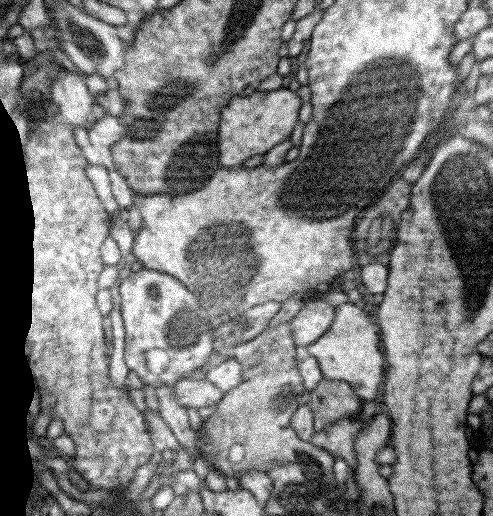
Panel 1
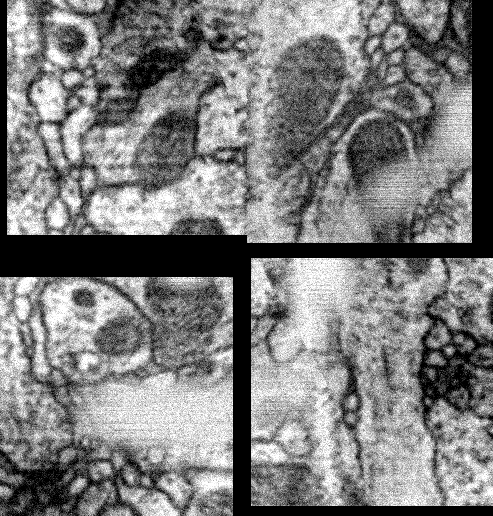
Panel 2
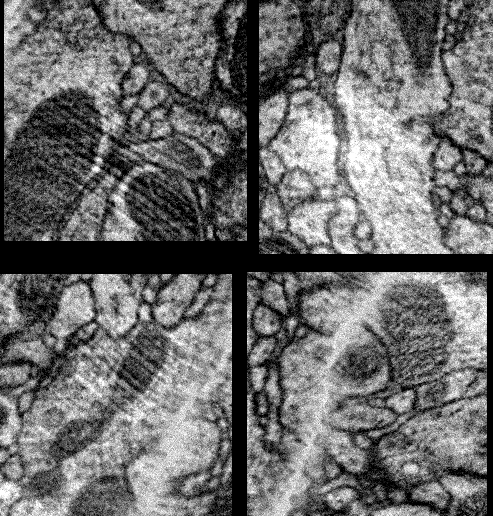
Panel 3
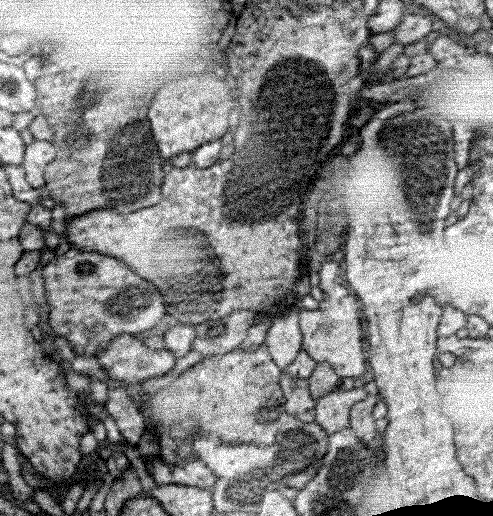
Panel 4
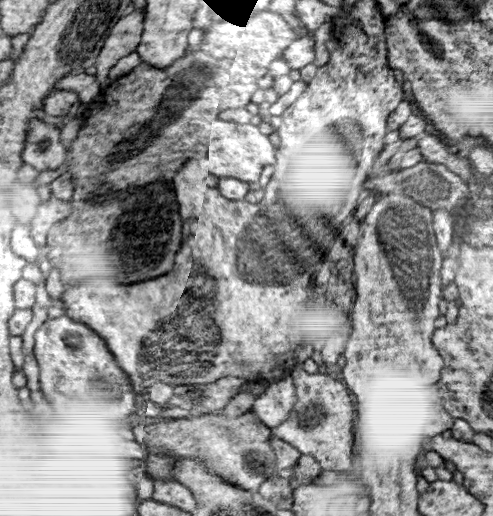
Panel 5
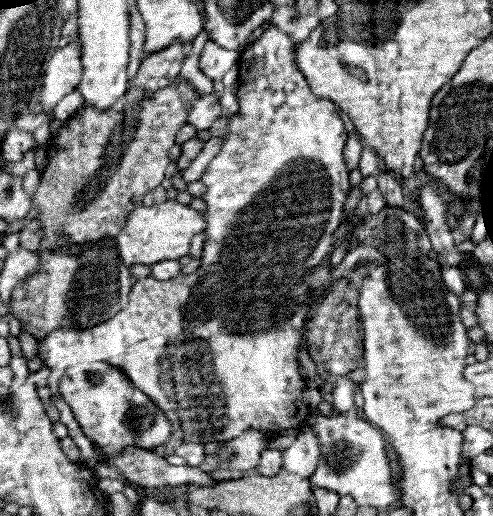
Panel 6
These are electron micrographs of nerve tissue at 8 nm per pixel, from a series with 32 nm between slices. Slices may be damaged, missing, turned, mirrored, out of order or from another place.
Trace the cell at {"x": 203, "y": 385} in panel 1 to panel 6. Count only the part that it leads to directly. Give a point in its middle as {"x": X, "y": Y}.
{"x": 149, "y": 471}

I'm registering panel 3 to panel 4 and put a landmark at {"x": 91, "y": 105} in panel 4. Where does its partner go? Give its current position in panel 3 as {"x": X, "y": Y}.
{"x": 69, "y": 452}

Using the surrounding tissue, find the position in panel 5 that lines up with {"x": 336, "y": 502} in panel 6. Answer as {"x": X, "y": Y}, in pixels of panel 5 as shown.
{"x": 297, "y": 459}

